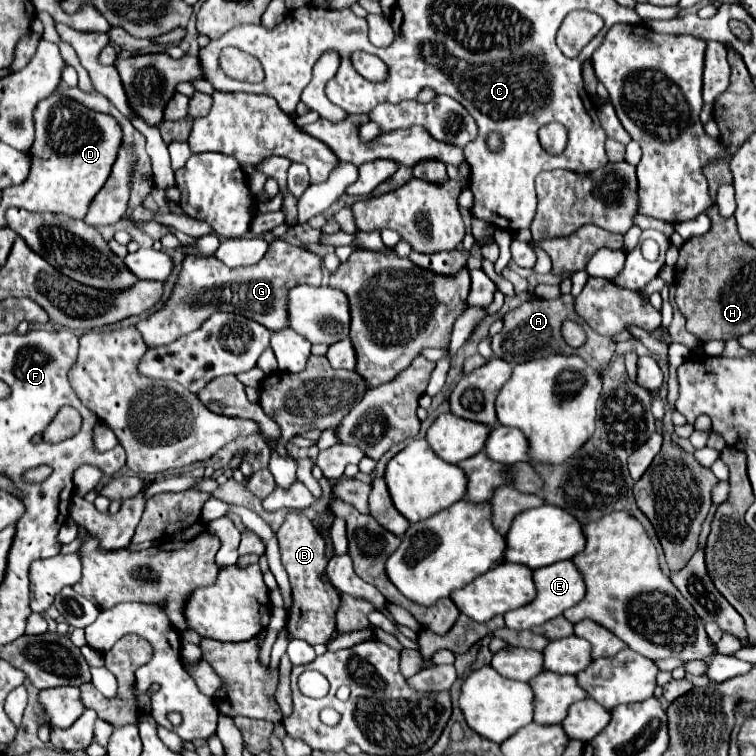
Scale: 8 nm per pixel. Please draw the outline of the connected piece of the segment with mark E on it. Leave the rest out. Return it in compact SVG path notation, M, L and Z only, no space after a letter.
M561 561L555 565L547 565L547 569L535 569L533 571L533 581L537 587L537 595L535 601L505 613L505 625L513 631L521 631L521 629L531 629L535 625L543 625L545 621L561 615L565 609L577 605L583 595L585 595L585 583L581 573L575 569L575 565L571 561Z

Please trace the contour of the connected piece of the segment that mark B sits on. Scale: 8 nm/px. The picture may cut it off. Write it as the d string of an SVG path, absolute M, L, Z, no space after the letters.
M287 515L285 523L277 531L277 539L281 549L281 561L289 573L289 581L293 587L293 607L287 617L289 635L305 639L311 645L327 643L335 629L339 593L335 591L335 587L321 581L321 573L325 571L329 561L325 555L325 541L305 515Z

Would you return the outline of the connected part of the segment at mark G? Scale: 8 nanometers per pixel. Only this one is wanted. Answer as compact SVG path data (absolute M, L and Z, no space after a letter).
M281 239L271 241L267 257L251 267L229 269L215 257L201 259L189 255L183 259L183 271L173 285L171 297L159 311L149 315L145 321L139 321L135 327L139 329L147 347L167 345L199 329L203 319L207 321L207 317L211 317L215 311L245 315L265 325L269 331L279 331L287 327L287 289L301 283L321 285L321 259Z

